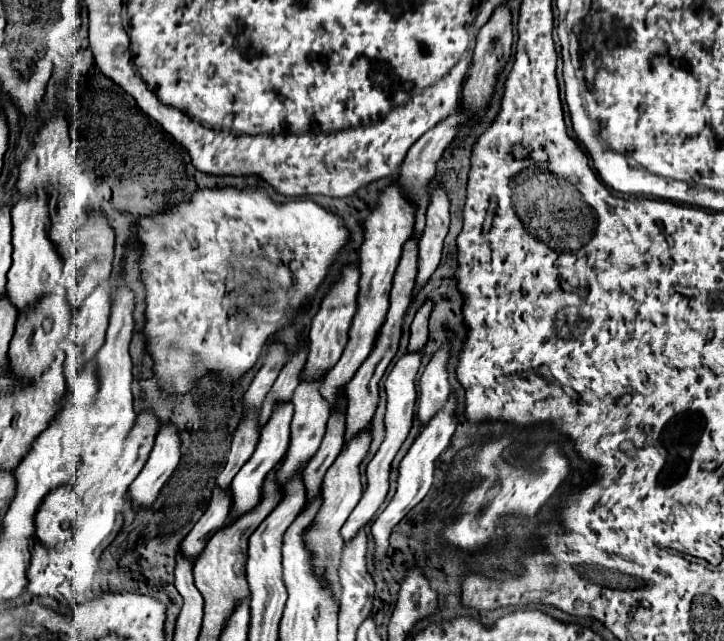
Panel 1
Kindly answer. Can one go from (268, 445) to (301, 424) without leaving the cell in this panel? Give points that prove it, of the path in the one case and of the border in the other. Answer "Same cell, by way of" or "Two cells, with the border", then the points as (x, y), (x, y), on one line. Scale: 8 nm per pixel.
Two cells, with the border (282, 461), (284, 461), (284, 457), (286, 456), (291, 439), (291, 422), (294, 416), (294, 404), (291, 401)

